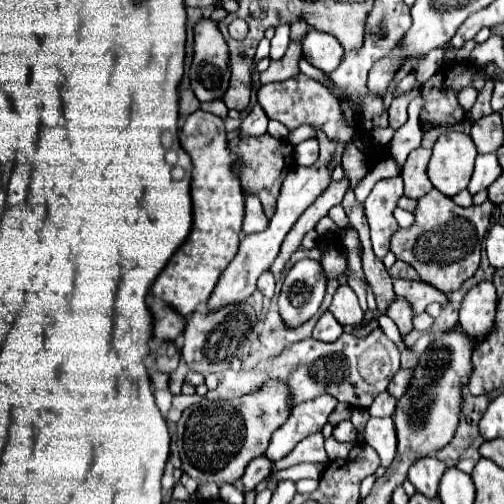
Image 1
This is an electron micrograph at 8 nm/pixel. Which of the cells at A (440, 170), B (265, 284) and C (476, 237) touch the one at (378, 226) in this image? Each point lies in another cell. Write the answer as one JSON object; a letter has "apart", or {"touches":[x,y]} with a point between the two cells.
{"A":"apart","B":"apart","C":{"touches":[391,237]}}

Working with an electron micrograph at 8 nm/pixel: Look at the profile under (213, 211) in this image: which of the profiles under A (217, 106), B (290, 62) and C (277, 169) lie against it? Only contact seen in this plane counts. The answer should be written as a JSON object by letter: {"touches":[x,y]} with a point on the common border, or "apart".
{"A":{"touches":[212,113]},"B":"apart","C":{"touches":[233,169]}}

